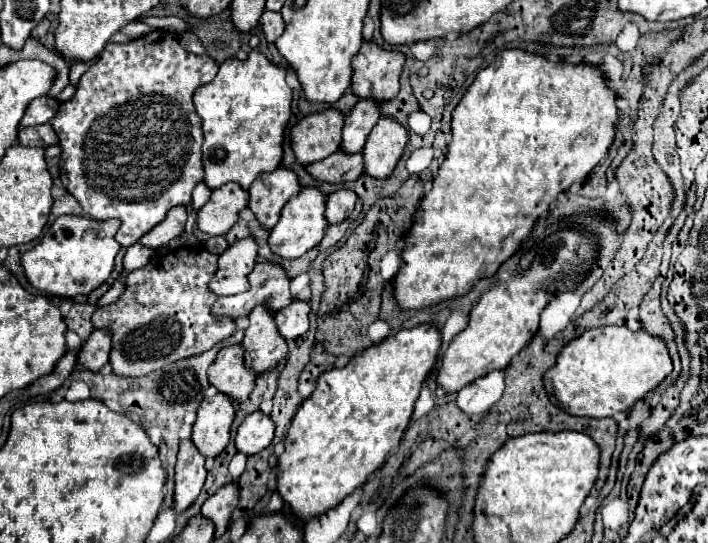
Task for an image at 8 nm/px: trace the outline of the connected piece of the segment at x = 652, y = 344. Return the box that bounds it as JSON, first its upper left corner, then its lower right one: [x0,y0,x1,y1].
[545,326,673,418]

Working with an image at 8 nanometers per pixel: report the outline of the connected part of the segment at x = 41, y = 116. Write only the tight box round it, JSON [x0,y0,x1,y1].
[21,96,59,126]

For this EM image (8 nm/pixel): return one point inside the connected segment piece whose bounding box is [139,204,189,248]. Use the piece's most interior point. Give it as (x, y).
(174, 224)

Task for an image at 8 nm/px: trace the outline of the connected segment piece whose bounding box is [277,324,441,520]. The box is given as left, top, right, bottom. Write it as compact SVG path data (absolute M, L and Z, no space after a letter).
M435 324L403 328L387 336L383 342L355 354L347 366L329 368L319 376L315 392L303 400L301 408L297 410L283 440L285 450L277 458L277 492L297 516L309 520L321 512L327 512L327 508L335 508L347 494L365 484L369 474L373 474L385 462L385 456L401 442L403 432L409 426L423 380L437 360L439 346L441 330Z

